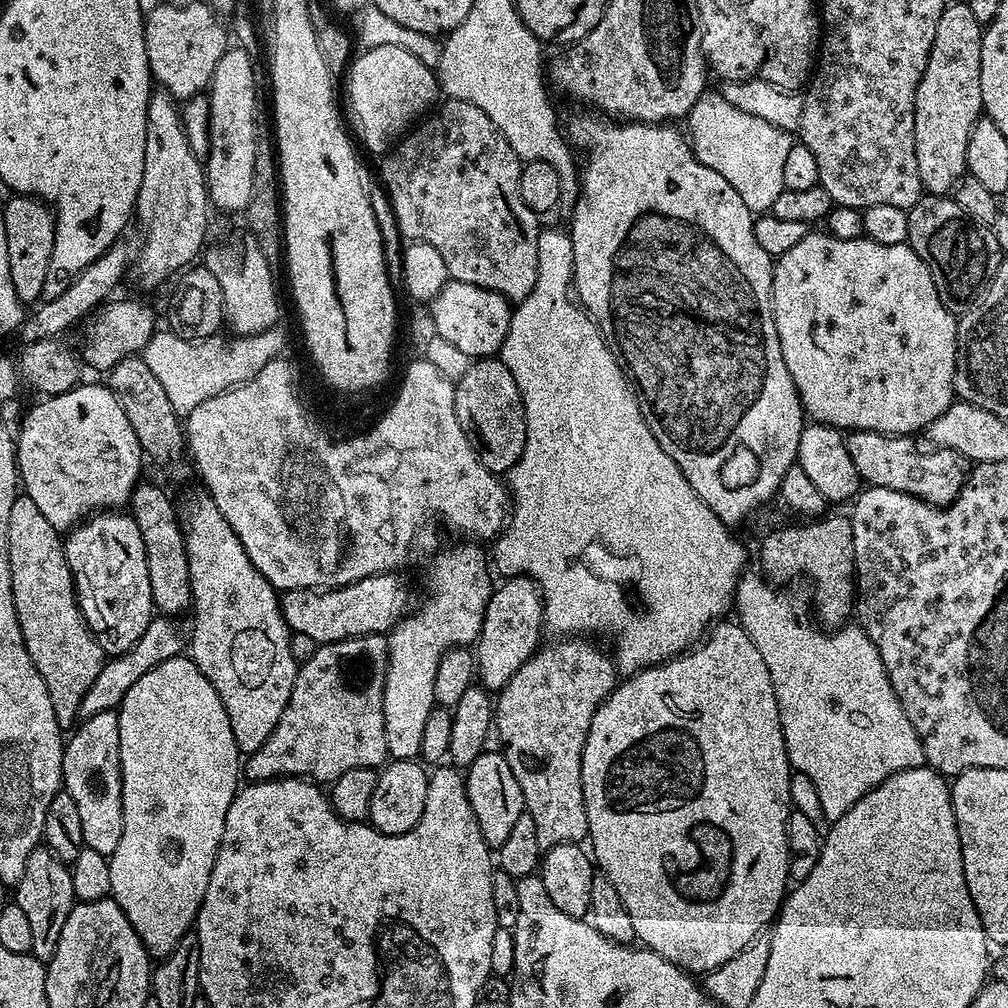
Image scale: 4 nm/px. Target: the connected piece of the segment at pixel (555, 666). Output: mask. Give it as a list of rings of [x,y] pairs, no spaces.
[[[556,638],[551,641],[553,644],[545,643],[543,647],[532,653],[532,657],[518,669],[514,678],[510,678],[510,682],[506,682],[506,686],[499,689],[494,700],[494,730],[500,736],[499,747],[503,751],[506,762],[510,762],[510,770],[514,770],[514,778],[518,778],[518,786],[522,786],[525,809],[530,814],[530,818],[534,818],[534,826],[538,826],[538,842],[544,850],[559,844],[575,844],[583,841],[588,835],[586,802],[582,794],[582,750],[586,746],[586,734],[590,730],[590,722],[594,722],[594,714],[598,706],[602,706],[602,702],[616,689],[618,683],[615,659],[609,653],[607,656],[598,645],[591,644],[588,640],[591,639]]]

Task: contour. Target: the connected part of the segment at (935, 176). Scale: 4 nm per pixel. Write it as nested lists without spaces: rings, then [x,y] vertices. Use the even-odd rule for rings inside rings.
[[[954,2],[942,10],[942,18],[934,26],[934,46],[930,46],[930,58],[914,98],[914,142],[925,193],[951,193],[965,175],[970,134],[983,110],[982,26],[966,2]]]

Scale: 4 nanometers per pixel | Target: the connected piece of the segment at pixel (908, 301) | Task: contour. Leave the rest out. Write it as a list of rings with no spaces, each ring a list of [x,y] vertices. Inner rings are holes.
[[[810,230],[806,234],[806,238],[802,238],[802,242],[797,242],[791,250],[786,250],[786,254],[775,257],[772,265],[772,317],[774,318],[774,326],[778,330],[778,338],[780,339],[780,349],[782,350],[782,358],[786,362],[786,370],[790,370],[790,378],[794,378],[794,386],[800,395],[800,404],[804,407],[805,413],[817,424],[828,424],[831,428],[839,428],[841,430],[851,430],[853,432],[880,432],[883,436],[912,436],[916,432],[923,433],[930,422],[934,422],[934,418],[938,418],[938,414],[942,414],[954,403],[954,374],[956,373],[956,326],[957,317],[952,317],[953,309],[949,307],[939,290],[934,286],[934,278],[930,274],[930,270],[926,266],[926,262],[922,262],[922,258],[918,258],[918,254],[907,243],[895,244],[894,246],[886,246],[882,242],[874,242],[867,236],[859,236],[858,238],[834,238],[828,235],[827,231]]]

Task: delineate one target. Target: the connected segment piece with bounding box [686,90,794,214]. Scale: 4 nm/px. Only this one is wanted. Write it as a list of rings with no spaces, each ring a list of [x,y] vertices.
[[[712,90],[705,91],[698,102],[694,102],[686,117],[687,124],[686,136],[698,162],[722,174],[754,214],[767,213],[774,206],[778,194],[784,192],[782,166],[786,154],[790,154],[792,149],[793,137],[788,137],[791,135],[783,128],[738,110],[738,106],[731,104],[719,91]]]

